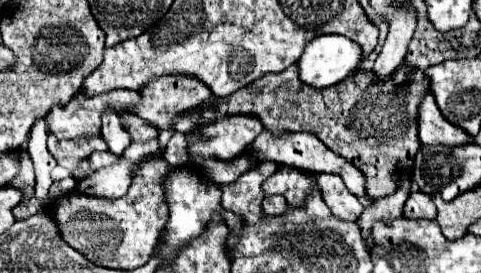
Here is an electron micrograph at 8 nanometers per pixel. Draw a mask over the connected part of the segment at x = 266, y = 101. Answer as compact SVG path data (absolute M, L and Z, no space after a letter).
M297 64L289 66L287 70L279 74L265 74L263 78L255 80L253 84L237 90L235 94L227 98L219 98L213 104L205 102L201 106L201 118L195 122L195 126L205 124L207 120L219 120L219 116L231 116L231 114L245 114L245 116L259 116L263 120L263 126L271 132L311 132L315 134L327 148L331 148L335 154L349 160L359 172L363 172L367 180L367 194L371 198L389 196L397 190L397 176L395 166L401 166L405 172L413 170L413 158L419 150L419 138L417 138L417 106L421 98L429 92L429 78L417 68L411 68L407 64L401 64L395 76L387 82L377 82L371 72L367 76L359 70L349 80L343 80L337 86L331 88L311 88L299 80Z

